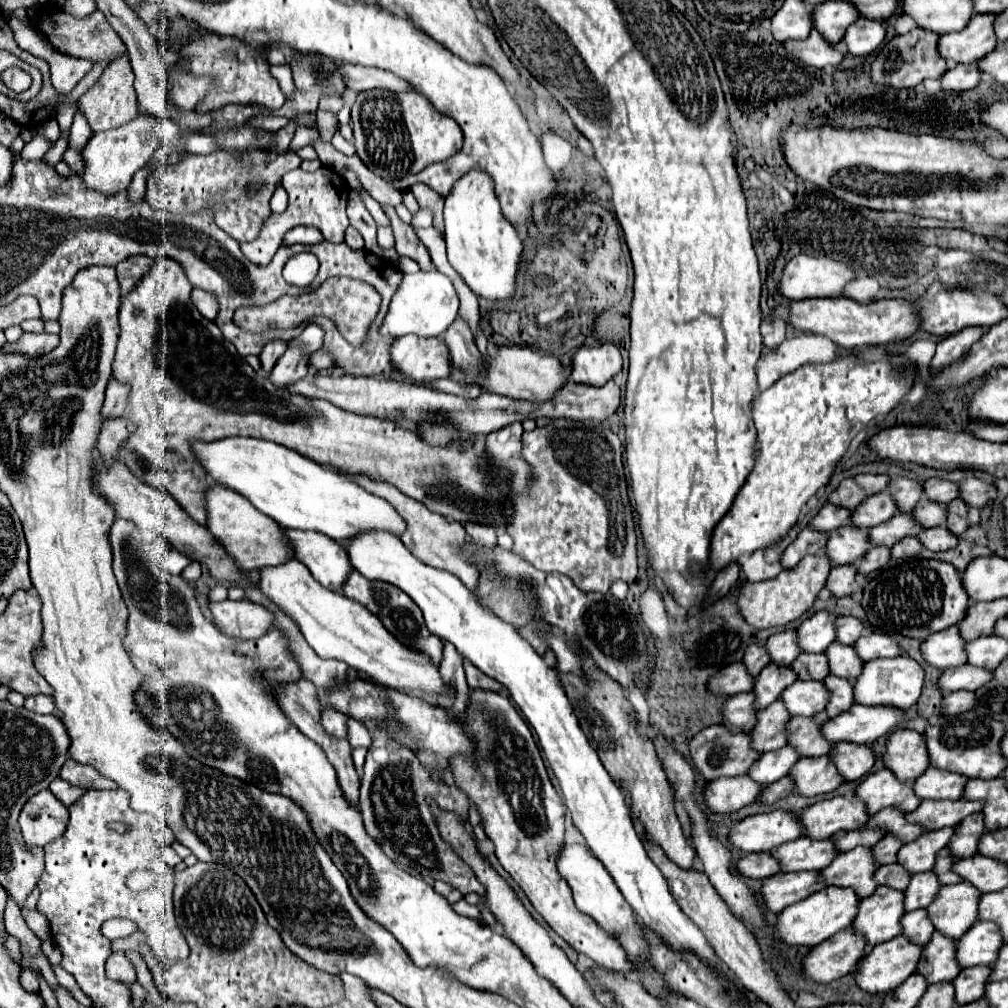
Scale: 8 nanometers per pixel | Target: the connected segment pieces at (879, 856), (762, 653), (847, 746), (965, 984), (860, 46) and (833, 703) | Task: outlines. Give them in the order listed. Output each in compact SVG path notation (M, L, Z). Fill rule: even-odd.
M886 835L884 839L880 839L880 843L872 847L872 851L874 851L876 861L880 865L886 865L886 863L896 863L896 853L902 845L904 845L902 839L896 839L894 835Z
M754 643L754 645L750 645L746 649L742 661L744 661L748 673L756 677L770 663L770 655L768 655L768 651L766 651L766 647L762 643Z
M836 743L830 755L834 757L834 763L846 781L860 779L874 767L876 761L872 747L858 743Z
M988 965L962 969L962 973L952 981L954 989L956 989L956 1003L964 1005L964 1003L972 1003L972 1001L984 997L990 973L992 973L992 967L988 967Z
M860 17L852 23L844 35L848 53L852 55L870 55L886 37L886 27L880 21Z
M828 675L824 679L824 685L832 691L832 697L826 705L826 715L832 719L844 711L848 711L848 707L852 707L856 701L854 701L854 695L852 695L852 681L848 679L840 679L836 675Z

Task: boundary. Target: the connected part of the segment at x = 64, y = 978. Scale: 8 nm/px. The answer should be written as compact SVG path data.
M61 965L53 966L52 968L55 976L58 977L58 983L60 983L66 991L70 991L70 995L72 995L78 1003L82 1003L82 1005L90 1005L90 999L80 991L76 979L74 979L70 973L66 973Z

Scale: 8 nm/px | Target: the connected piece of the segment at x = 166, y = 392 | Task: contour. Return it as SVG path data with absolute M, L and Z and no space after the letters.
M156 257L152 261L150 271L120 303L122 333L112 363L112 377L130 387L126 417L136 425L136 431L118 449L120 461L124 461L132 475L136 475L136 479L140 479L142 483L170 493L196 523L202 525L206 521L202 497L204 489L208 489L212 481L206 479L204 469L194 461L192 449L188 447L190 439L200 437L202 441L216 441L232 435L260 437L278 445L292 445L294 451L308 455L318 463L332 465L348 473L362 473L372 479L388 481L412 499L426 503L428 509L458 523L474 521L492 527L498 527L504 521L508 523L510 517L504 513L502 503L486 489L486 461L484 457L474 455L470 441L458 441L448 447L432 447L424 443L414 431L404 429L394 421L348 413L326 401L308 399L274 387L268 379L256 375L256 371L238 355L236 347L232 347L232 343L224 339L214 321L204 319L200 311L192 307L190 293L192 285L174 259Z

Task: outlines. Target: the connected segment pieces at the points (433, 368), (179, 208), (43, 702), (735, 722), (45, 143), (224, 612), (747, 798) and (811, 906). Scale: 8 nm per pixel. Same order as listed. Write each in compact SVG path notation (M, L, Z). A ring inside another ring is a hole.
M404 335L390 347L392 365L406 375L412 383L430 383L450 375L450 355L446 345L438 337L422 339L416 335Z
M214 151L210 155L192 155L188 153L184 161L170 167L160 167L148 177L146 187L146 201L160 211L170 211L176 215L194 213L202 207L210 205L214 209L216 223L224 229L232 239L238 243L250 243L258 239L264 223L270 215L270 197L276 191L282 175L290 169L299 168L302 159L294 153L272 153L266 155L264 151L253 151L240 157L230 157L228 153ZM248 183L260 183L262 189L248 197L246 187Z
M30 695L26 697L24 707L34 713L46 713L46 715L54 713L54 701L50 695Z
M740 693L728 697L728 701L722 707L724 711L724 723L732 727L732 731L752 731L756 725L756 707L754 707L754 693Z
M36 133L34 135L34 139L30 141L30 143L26 143L24 145L24 149L22 149L22 157L24 159L28 159L28 161L34 161L34 159L40 159L40 157L44 157L50 149L52 149L52 141L50 139L46 139L44 135L40 135L40 133Z
M226 599L222 603L212 603L210 611L216 627L228 637L256 639L274 627L274 615L266 607L256 605L250 599Z
M748 775L740 777L720 777L710 781L706 787L706 805L714 813L732 813L760 797L764 787L760 783L752 783Z
M826 887L818 893L812 893L808 899L790 905L778 915L776 937L788 945L806 945L814 947L834 933L852 927L852 919L856 919L860 899L856 899L856 891L850 887Z

